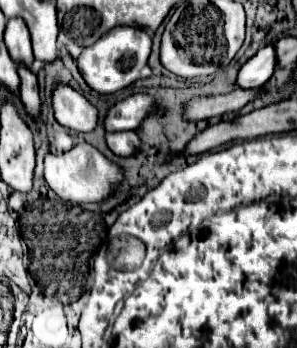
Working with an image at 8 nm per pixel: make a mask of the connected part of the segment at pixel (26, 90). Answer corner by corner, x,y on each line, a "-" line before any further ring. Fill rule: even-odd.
18,66
18,74
22,78
22,84
20,84
20,100
24,104
24,110
30,118
38,118
40,116
40,88
38,88
38,80
36,76
26,70
24,66

